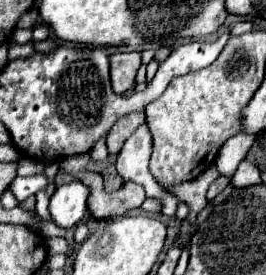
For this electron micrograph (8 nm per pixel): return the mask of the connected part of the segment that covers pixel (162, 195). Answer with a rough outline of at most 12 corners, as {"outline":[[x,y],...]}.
{"outline":[[146,121],[126,139],[116,171],[162,201],[174,217],[178,197],[162,191],[148,171],[152,137]]}

